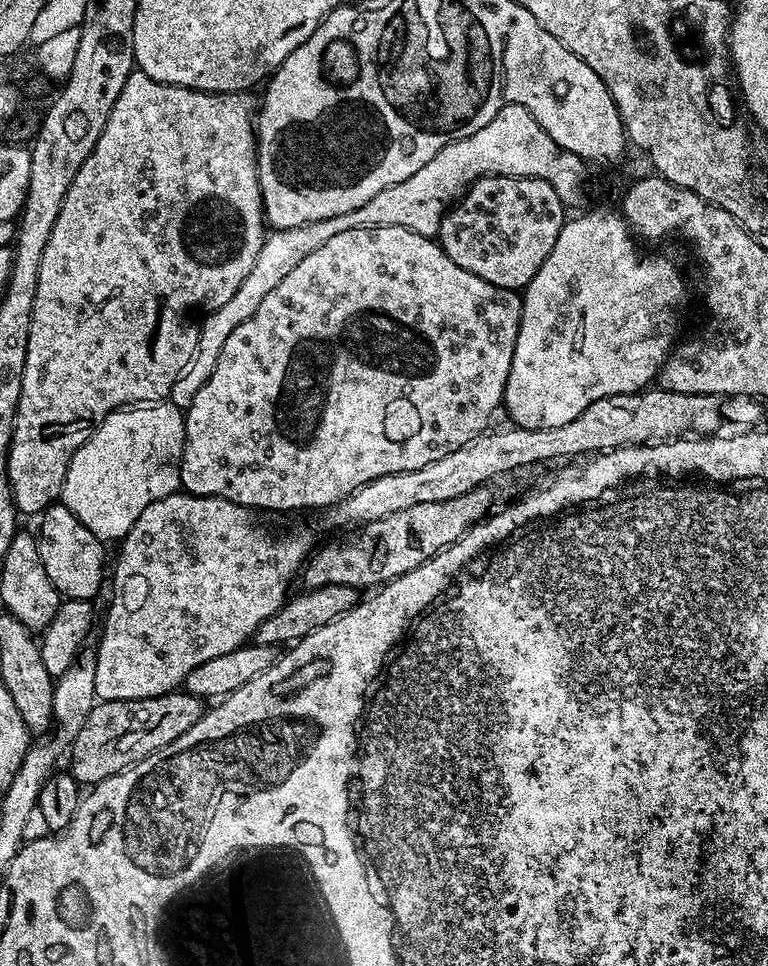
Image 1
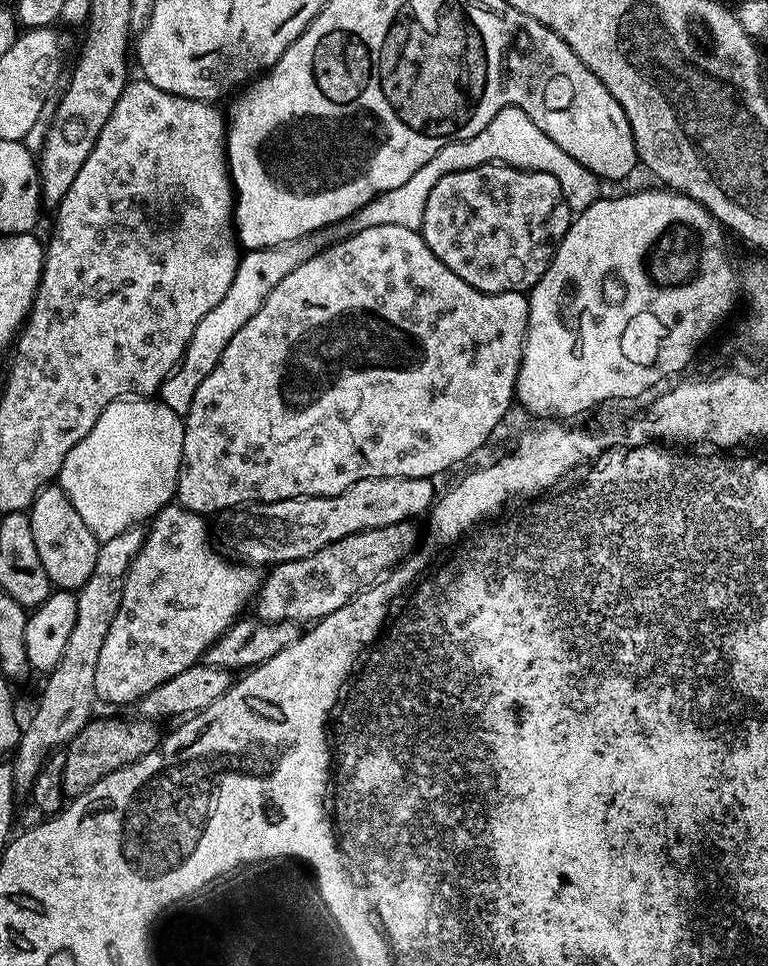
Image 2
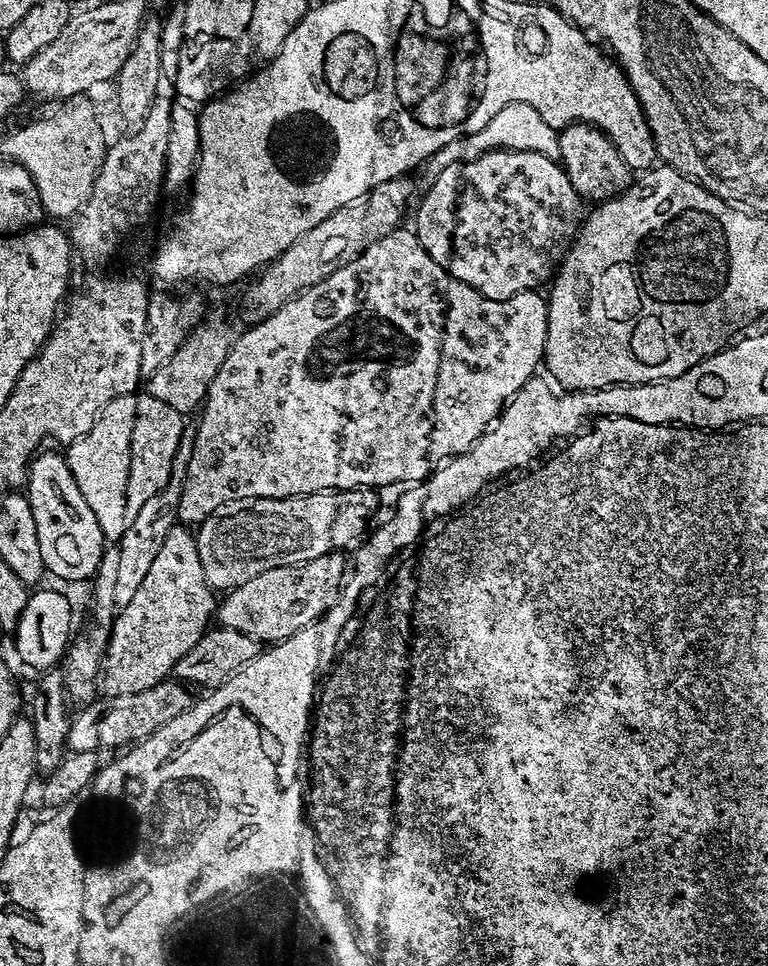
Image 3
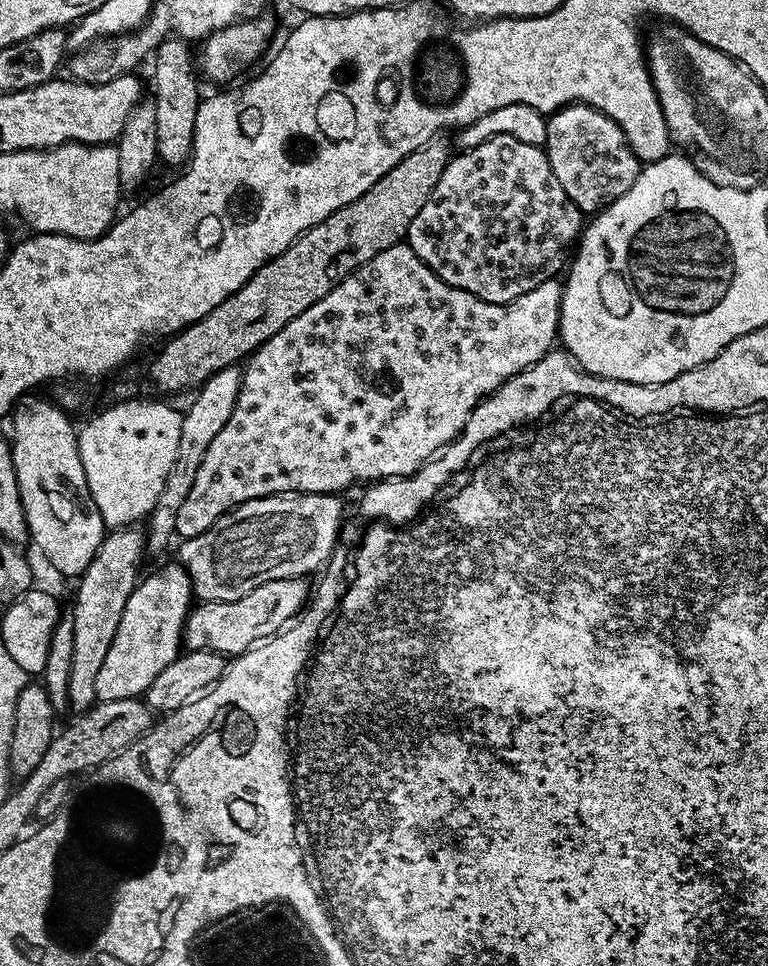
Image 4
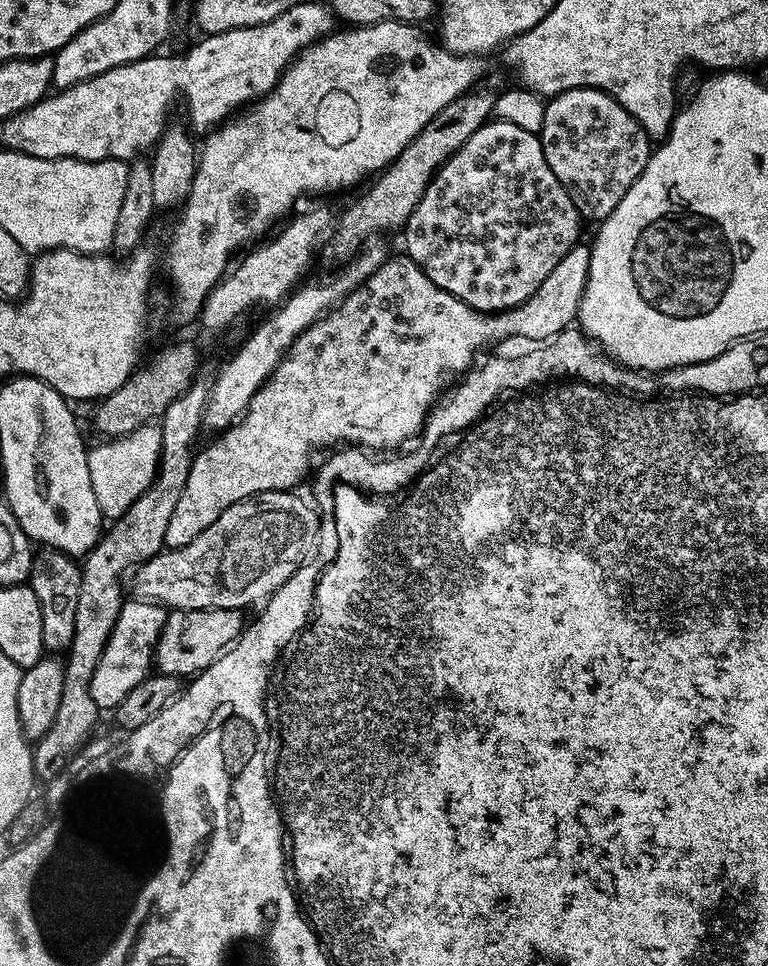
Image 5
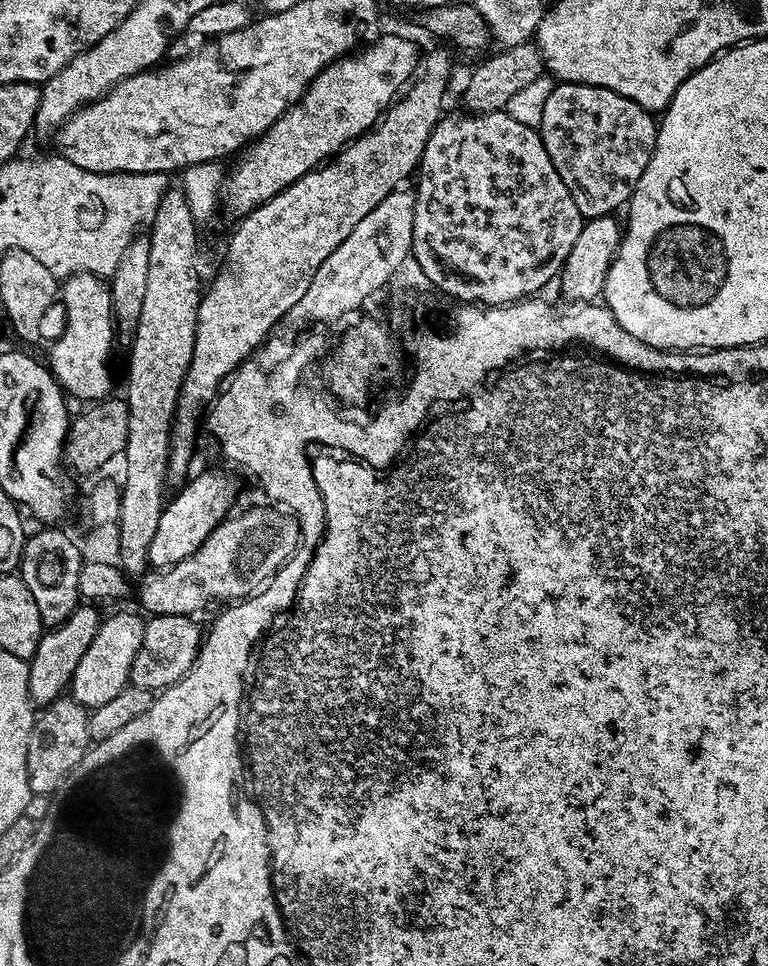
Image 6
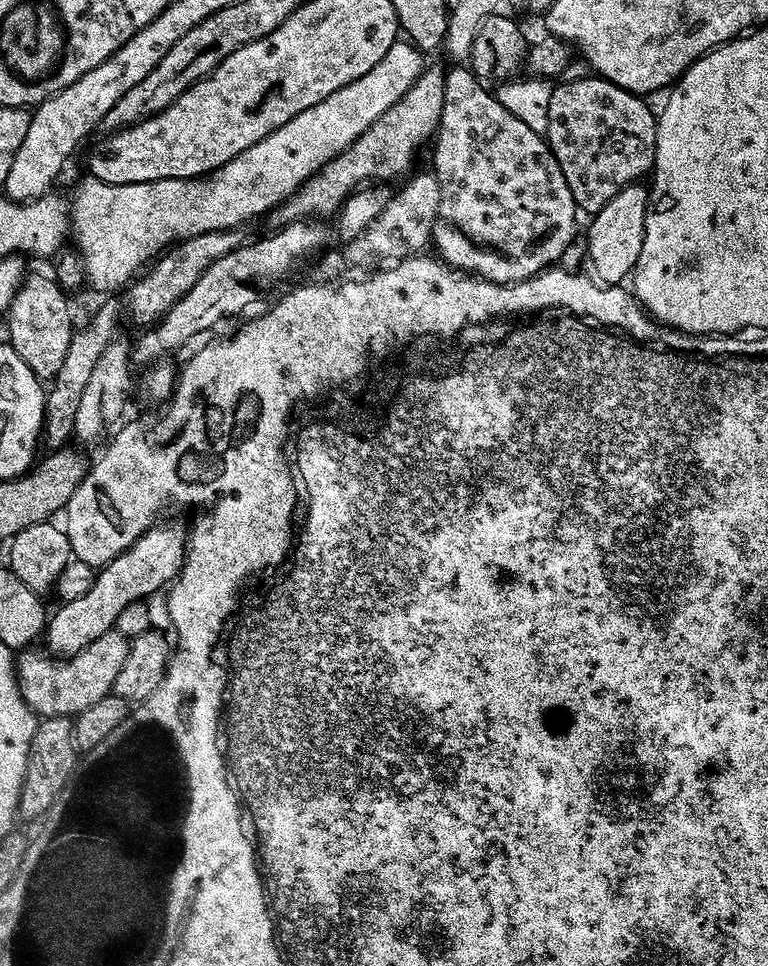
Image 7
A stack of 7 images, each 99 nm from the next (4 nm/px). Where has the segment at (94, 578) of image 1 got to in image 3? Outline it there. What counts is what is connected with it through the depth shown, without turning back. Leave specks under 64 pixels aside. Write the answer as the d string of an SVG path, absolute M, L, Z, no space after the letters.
M43 452L30 465L26 495L30 510L34 510L34 526L38 526L38 546L42 546L44 567L60 580L87 581L95 576L100 559L104 557L105 536L65 457L61 453Z

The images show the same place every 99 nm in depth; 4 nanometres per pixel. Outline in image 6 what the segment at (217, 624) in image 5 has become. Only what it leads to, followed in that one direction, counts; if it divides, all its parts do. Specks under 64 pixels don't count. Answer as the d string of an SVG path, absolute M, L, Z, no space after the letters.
M152 616L144 628L140 649L135 649L130 660L132 684L136 688L171 688L191 670L202 647L202 628L187 616Z

